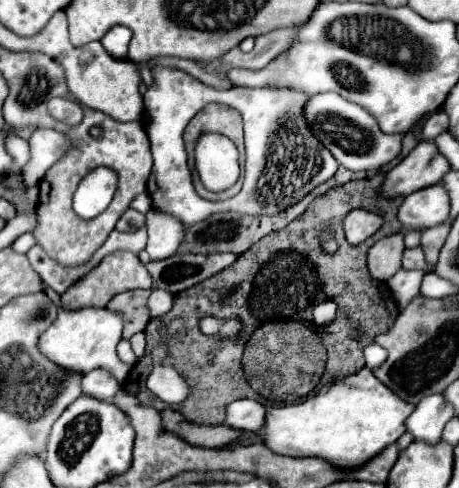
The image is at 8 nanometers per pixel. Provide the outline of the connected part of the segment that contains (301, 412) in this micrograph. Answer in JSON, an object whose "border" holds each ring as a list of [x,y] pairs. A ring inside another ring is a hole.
{"border":[[[365,367],[333,385],[321,387],[317,395],[301,403],[269,407],[261,439],[279,455],[323,457],[335,467],[353,469],[395,443],[405,433],[405,419],[413,409],[415,405],[399,399]]]}

